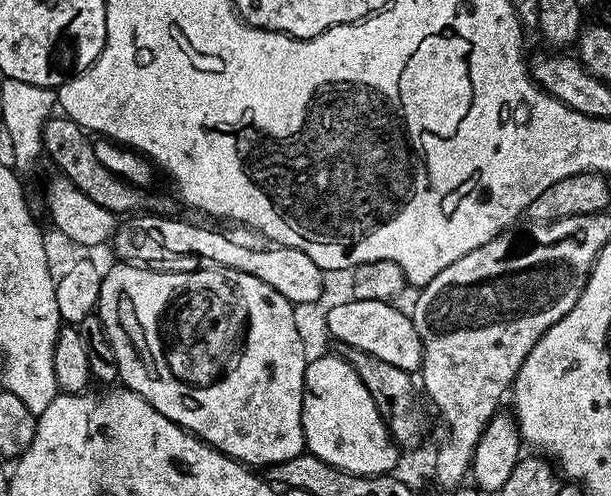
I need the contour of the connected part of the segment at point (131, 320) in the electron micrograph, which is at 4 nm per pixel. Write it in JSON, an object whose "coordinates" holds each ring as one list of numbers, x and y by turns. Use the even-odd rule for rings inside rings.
{"coordinates":[[130,261,115,264,103,274,96,314,116,353,118,379,129,390,240,463,265,468,306,451,302,390,308,354,294,320,295,304,264,281,236,269,207,265,196,271,163,271]]}

